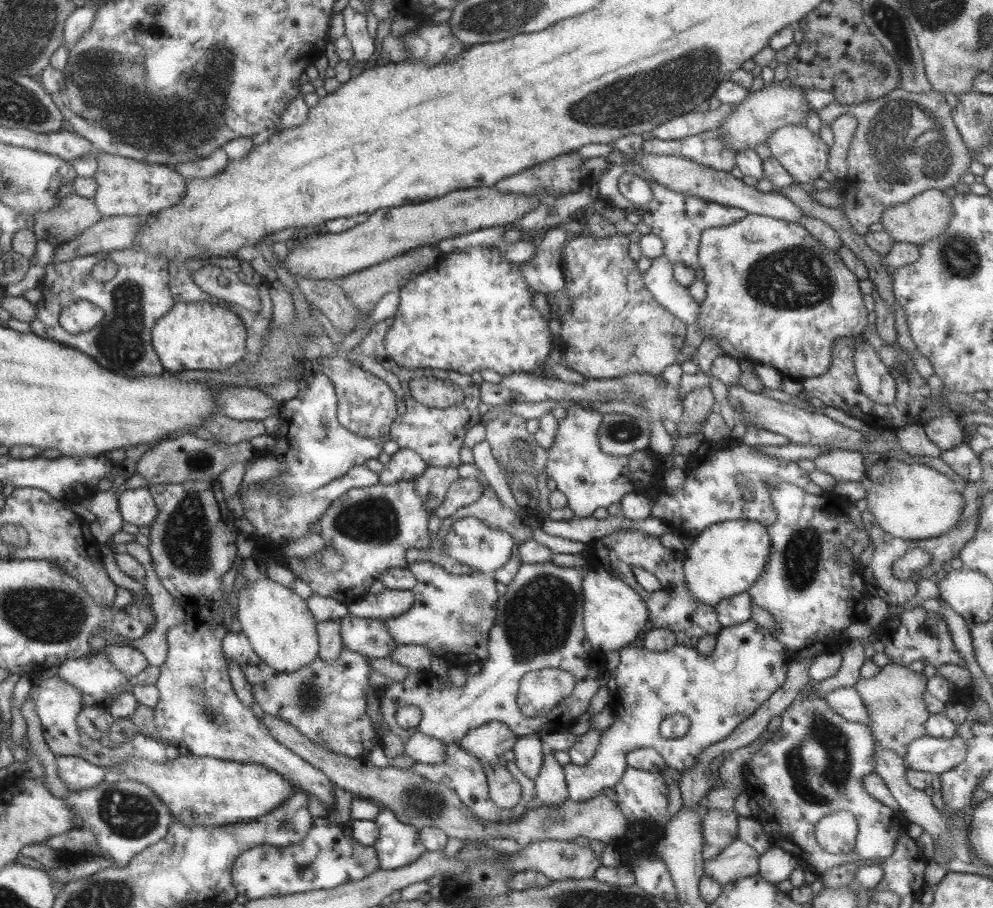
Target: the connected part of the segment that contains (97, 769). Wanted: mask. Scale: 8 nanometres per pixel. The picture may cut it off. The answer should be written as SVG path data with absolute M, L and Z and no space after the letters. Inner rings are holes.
M56 755L57 774L72 792L87 790L105 781L105 767L96 766L84 758L72 755Z

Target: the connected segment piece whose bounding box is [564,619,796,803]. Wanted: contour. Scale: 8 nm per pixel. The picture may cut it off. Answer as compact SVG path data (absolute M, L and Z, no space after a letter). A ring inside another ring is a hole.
M750 619L742 624L722 627L717 634L717 643L710 655L702 655L693 647L676 643L665 651L652 651L630 644L619 650L621 659L617 669L609 672L607 686L610 700L607 704L616 715L614 723L602 733L596 754L584 766L570 763L564 768L569 798L575 802L585 802L601 794L607 787L614 787L626 771L625 756L638 748L654 748L666 761L668 767L688 770L696 764L702 750L710 744L724 740L734 732L744 719L754 714L770 695L784 684L789 663L796 658L782 642L778 642L773 632ZM670 714L684 714L690 718L690 728L682 738L664 738L659 725Z

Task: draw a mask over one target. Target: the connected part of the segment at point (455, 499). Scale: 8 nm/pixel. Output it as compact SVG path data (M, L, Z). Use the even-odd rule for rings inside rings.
M458 477L448 487L446 498L437 509L433 510L433 513L441 519L446 519L460 508L476 502L482 496L482 491L484 486L477 478Z

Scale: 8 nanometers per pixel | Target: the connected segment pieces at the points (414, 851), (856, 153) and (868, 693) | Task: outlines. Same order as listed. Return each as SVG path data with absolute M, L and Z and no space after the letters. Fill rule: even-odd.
M382 808L374 822L378 824L379 838L373 848L380 868L394 870L408 866L427 852L418 829L402 822L390 810Z
M898 87L878 100L857 105L831 103L817 112L828 126L842 115L857 118L857 132L848 149L842 209L861 235L869 231L870 224L880 222L882 213L891 206L930 189L945 191L970 172L973 158L954 122L952 106L941 92L915 93Z
M888 663L871 678L859 677L853 686L862 697L870 714L870 728L875 740L884 748L894 750L900 756L906 756L910 742L926 735L926 719L930 712L924 704L924 692L927 690L927 677L916 672L910 665Z

